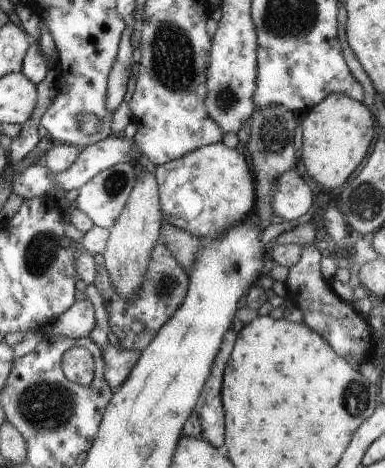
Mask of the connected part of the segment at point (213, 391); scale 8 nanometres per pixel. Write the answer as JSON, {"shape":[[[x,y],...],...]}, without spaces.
{"shape":[[[229,329],[228,332],[225,333],[224,341],[217,353],[216,360],[213,361],[212,372],[208,380],[205,381],[205,387],[203,387],[205,393],[203,393],[202,389],[200,393],[201,401],[197,401],[197,407],[192,410],[198,418],[200,429],[202,430],[200,437],[210,445],[213,445],[213,448],[220,448],[224,444],[224,409],[220,399],[220,389],[223,387],[224,368],[228,363],[228,358],[231,354],[235,339],[236,334],[233,332],[233,329]]]}

